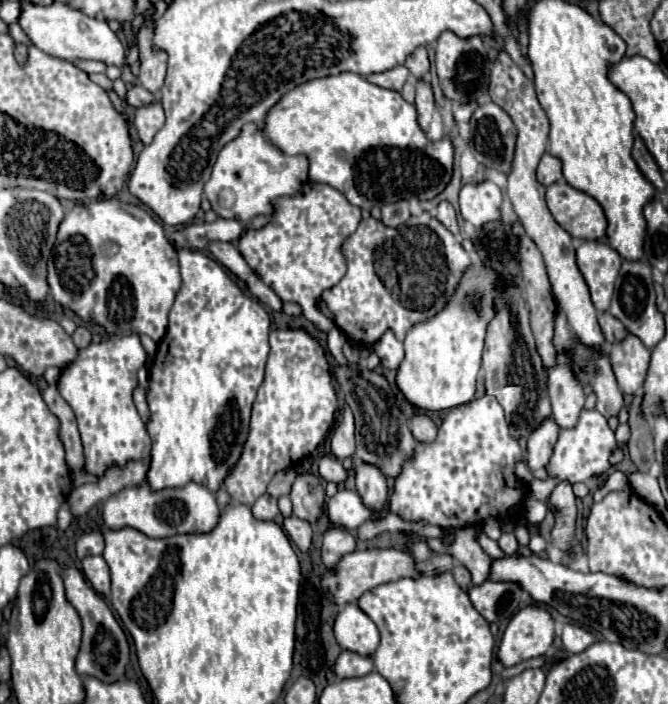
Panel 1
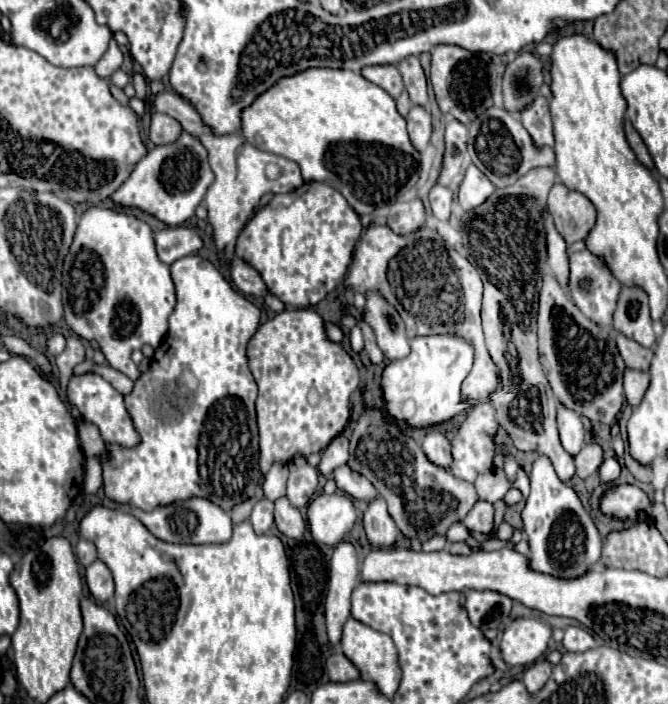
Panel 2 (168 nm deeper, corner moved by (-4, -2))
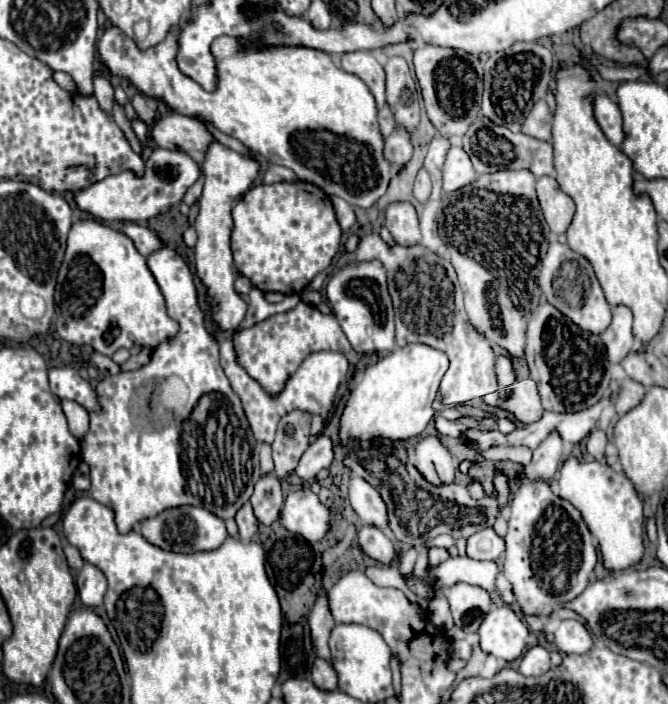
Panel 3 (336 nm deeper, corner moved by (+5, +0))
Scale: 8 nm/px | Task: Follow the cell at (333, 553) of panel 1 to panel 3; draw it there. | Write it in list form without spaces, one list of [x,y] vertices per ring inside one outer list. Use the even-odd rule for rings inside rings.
[[[326,591],[316,597],[316,603],[312,607],[308,623],[310,623],[310,629],[312,629],[312,645],[314,645],[316,655],[318,657],[326,657],[326,661],[328,661],[330,659],[328,639],[330,639],[330,631],[336,625],[336,621],[332,617]]]

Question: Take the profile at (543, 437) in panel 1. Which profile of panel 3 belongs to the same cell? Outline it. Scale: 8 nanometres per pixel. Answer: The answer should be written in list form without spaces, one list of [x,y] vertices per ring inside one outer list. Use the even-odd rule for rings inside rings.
[[[524,481],[520,489],[516,489],[510,505],[508,533],[504,539],[506,539],[506,553],[502,573],[512,583],[514,595],[522,611],[534,613],[538,617],[546,617],[552,613],[552,609],[558,609],[564,601],[578,597],[586,589],[594,565],[598,561],[594,537],[588,525],[582,521],[582,515],[568,501],[556,497],[546,481]]]

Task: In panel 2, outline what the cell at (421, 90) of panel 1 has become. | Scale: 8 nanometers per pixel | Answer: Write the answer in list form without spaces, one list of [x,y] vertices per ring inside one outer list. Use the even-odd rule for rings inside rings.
[[[411,107],[407,115],[407,131],[413,147],[417,151],[423,151],[431,137],[431,115],[425,107]]]

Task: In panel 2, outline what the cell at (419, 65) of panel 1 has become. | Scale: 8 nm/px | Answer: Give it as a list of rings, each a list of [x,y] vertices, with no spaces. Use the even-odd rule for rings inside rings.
[[[415,55],[407,57],[397,67],[399,67],[399,73],[403,77],[403,83],[405,83],[405,89],[409,93],[411,103],[425,107],[427,105],[427,79],[425,79],[425,73],[423,73],[419,59]]]

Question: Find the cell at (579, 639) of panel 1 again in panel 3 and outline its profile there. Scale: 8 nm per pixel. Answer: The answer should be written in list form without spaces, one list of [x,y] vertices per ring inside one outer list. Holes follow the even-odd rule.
[[[568,619],[554,631],[554,643],[560,653],[586,653],[592,647],[592,637],[580,621]]]

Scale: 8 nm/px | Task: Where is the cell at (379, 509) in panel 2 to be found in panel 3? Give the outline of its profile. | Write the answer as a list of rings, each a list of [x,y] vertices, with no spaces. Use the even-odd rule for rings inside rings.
[[[362,525],[358,531],[358,543],[368,557],[372,557],[380,563],[392,563],[396,557],[396,549],[394,549],[392,539],[380,527]]]

